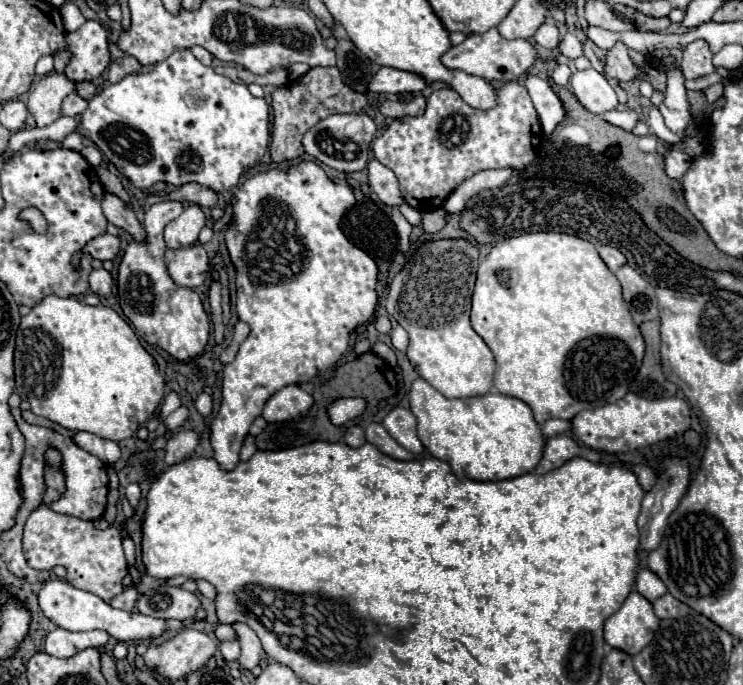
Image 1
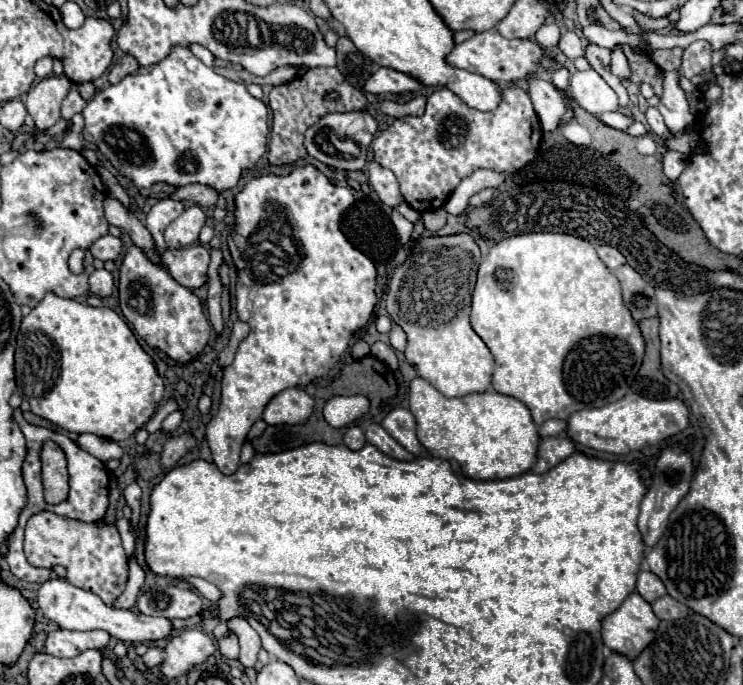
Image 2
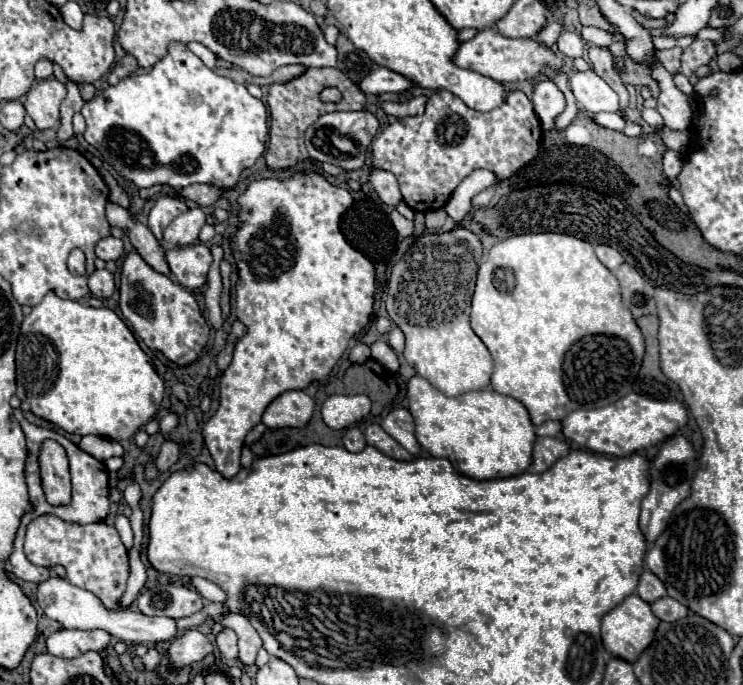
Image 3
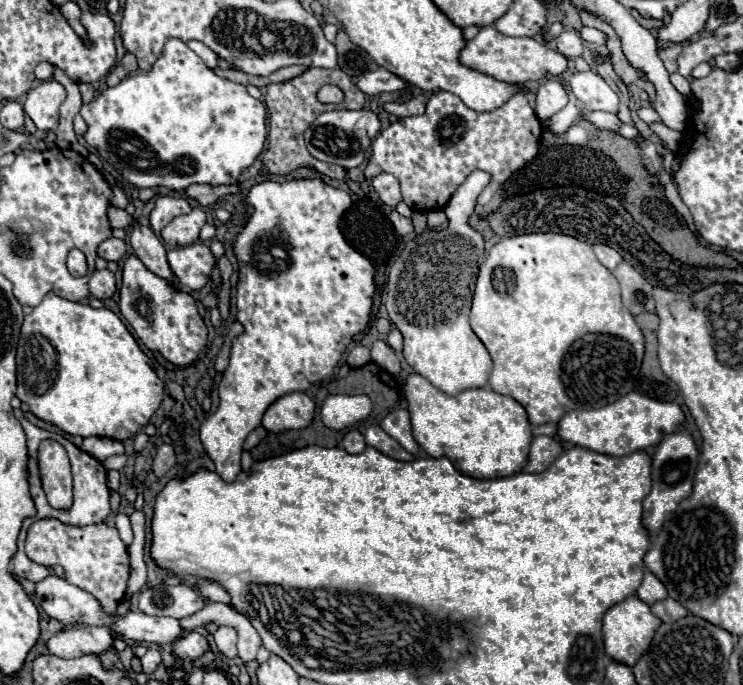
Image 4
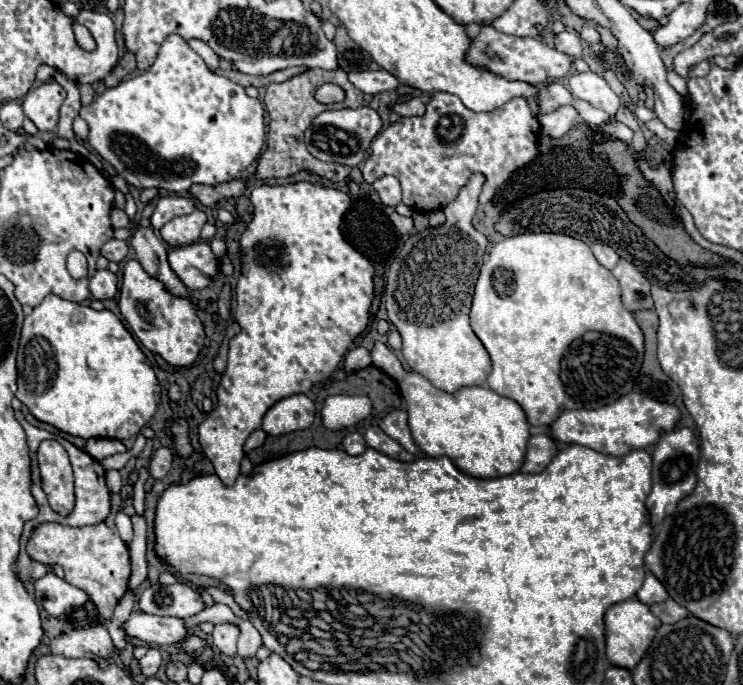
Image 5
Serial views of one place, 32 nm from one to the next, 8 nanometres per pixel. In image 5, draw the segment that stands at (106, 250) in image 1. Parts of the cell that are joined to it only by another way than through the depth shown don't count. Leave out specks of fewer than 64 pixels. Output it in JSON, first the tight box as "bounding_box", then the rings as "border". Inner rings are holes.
{"bounding_box":[100,238,128,262],"border":[[[110,238],[108,242],[102,244],[100,248],[100,254],[112,262],[120,262],[126,258],[128,254],[128,244],[124,240],[116,240],[116,238]]]}

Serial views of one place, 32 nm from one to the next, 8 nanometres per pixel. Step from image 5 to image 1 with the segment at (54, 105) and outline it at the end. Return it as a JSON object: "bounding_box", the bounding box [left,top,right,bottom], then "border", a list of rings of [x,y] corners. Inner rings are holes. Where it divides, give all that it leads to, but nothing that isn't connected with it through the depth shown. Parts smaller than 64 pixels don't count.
{"bounding_box":[28,74,76,126],"border":[[[48,74],[44,76],[28,96],[28,112],[36,118],[36,126],[48,126],[60,118],[62,100],[72,94],[76,84],[68,80],[64,74]]]}

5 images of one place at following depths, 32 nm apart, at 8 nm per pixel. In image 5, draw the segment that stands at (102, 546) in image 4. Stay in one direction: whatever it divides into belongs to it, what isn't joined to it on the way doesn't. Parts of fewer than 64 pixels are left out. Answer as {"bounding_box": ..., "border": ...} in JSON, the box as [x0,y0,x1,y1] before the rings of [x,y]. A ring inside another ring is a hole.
{"bounding_box":[26,522,130,624],"border":[[[56,522],[38,524],[32,530],[32,536],[26,544],[26,552],[32,560],[40,564],[46,566],[60,564],[64,568],[64,580],[84,590],[90,596],[90,600],[98,606],[100,624],[106,624],[112,618],[118,600],[128,590],[128,578],[130,578],[128,548],[118,536],[118,530],[106,526],[104,522],[94,526],[82,526],[82,528],[62,526]]]}

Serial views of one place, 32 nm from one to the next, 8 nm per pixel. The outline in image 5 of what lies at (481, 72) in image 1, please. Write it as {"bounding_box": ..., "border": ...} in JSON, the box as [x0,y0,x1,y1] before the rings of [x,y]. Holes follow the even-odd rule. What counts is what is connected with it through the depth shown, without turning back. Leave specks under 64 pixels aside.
{"bounding_box":[464,26,572,84],"border":[[[482,26],[480,34],[472,40],[468,52],[464,54],[464,60],[476,68],[488,70],[496,76],[502,76],[506,80],[520,80],[528,84],[542,84],[554,78],[562,78],[568,74],[572,58],[564,56],[556,48],[550,48],[548,44],[532,38],[518,38],[518,36],[508,36],[492,26]]]}

